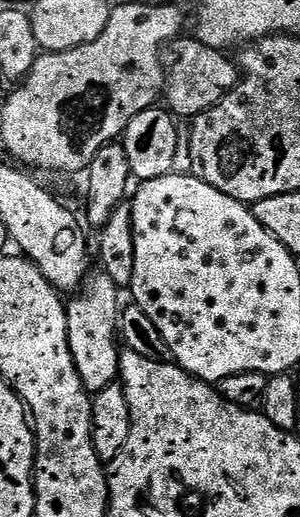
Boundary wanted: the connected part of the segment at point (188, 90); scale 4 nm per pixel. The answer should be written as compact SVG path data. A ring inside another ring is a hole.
M178 38L168 45L163 100L174 117L196 118L209 108L214 108L236 86L239 68L225 57L228 55L222 49L207 46L195 38L185 39Z

